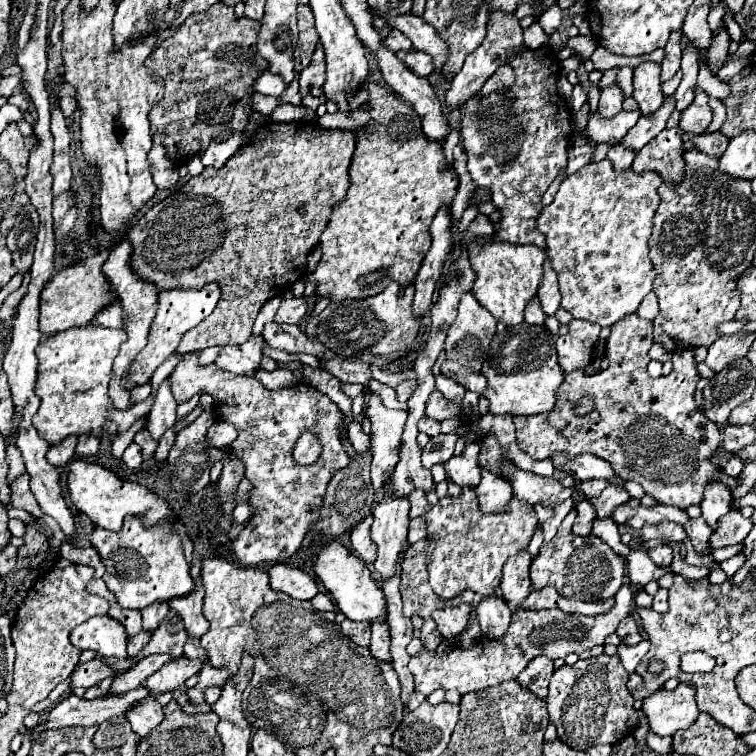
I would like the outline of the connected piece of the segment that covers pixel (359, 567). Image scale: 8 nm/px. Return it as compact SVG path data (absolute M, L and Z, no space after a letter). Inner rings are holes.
M332 542L332 544L324 546L318 552L314 570L316 570L316 576L322 580L322 584L328 588L328 592L332 594L332 598L334 598L336 606L340 608L340 612L348 620L386 624L386 598L384 598L384 592L378 588L378 582L372 578L366 564L360 558L356 558L350 550L346 550L342 544Z

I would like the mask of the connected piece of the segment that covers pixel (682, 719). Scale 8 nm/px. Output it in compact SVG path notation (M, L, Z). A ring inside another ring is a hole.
M678 684L676 690L660 688L644 698L642 710L652 732L658 736L674 736L676 730L690 728L700 714L696 706L696 688L692 684Z

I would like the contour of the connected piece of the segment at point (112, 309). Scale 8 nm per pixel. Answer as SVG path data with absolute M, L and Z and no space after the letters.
M112 302L110 306L102 308L96 314L96 322L104 328L122 328L124 326L124 314L122 314L122 304L120 302Z

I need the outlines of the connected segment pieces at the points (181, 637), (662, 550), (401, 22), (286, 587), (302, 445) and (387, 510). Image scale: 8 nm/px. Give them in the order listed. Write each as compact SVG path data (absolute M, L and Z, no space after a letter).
M171 610L168 614L168 618L164 622L160 623L160 628L156 630L156 634L152 634L148 646L144 646L142 654L148 656L148 654L176 654L180 656L182 654L182 646L186 642L186 630L184 630L184 623L182 619Z
M660 544L660 546L652 548L652 550L648 550L648 554L654 560L654 564L662 566L662 568L668 568L672 564L672 558L674 558L674 550L670 546L666 546L666 544Z
M414 14L388 16L386 20L390 26L398 24L398 30L412 40L416 50L430 54L434 72L438 76L444 76L444 64L448 60L448 44L436 34L436 30L432 26L428 26L420 16L414 16Z
M274 564L268 570L270 588L288 594L294 600L310 600L318 594L316 582L300 568L292 568L288 564Z
M306 432L300 436L300 440L296 442L296 448L294 448L294 458L296 462L300 464L312 464L320 454L320 442L316 440L314 434Z
M386 482L386 494L374 508L374 524L372 524L372 540L378 546L378 558L374 562L374 568L382 580L392 578L396 574L398 558L400 558L402 546L406 544L408 520L410 520L408 518L408 500L406 498L392 498L392 494L388 494L388 482Z

